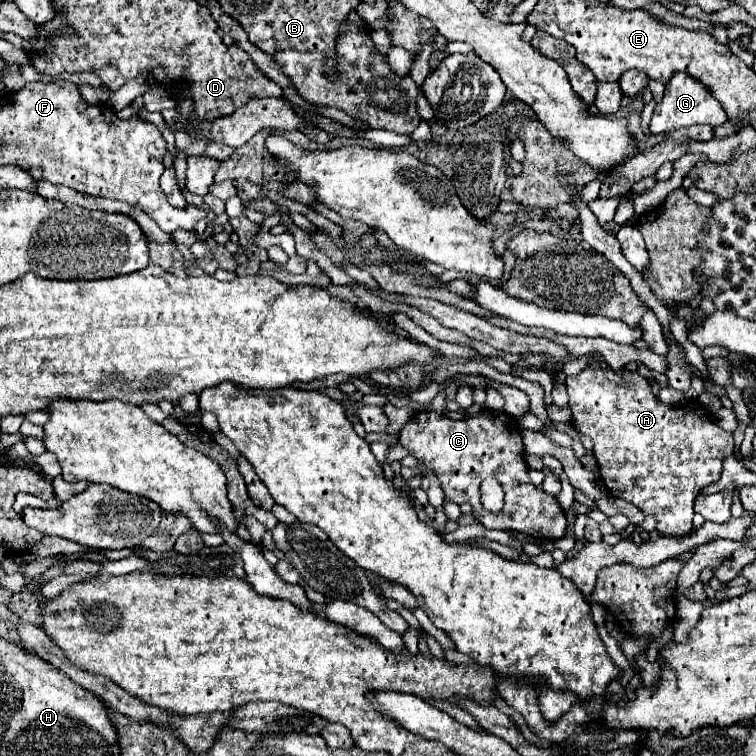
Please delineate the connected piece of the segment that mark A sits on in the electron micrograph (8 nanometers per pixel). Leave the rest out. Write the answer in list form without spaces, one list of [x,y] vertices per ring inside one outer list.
[[[593,356],[587,368],[577,376],[567,376],[565,386],[577,428],[595,444],[593,454],[607,492],[637,506],[643,514],[653,514],[659,534],[685,536],[693,526],[695,496],[721,478],[723,456],[735,452],[733,434],[721,430],[701,404],[667,406],[651,392],[649,382],[639,372],[629,372],[625,368],[615,372],[605,360],[599,360],[599,356]]]

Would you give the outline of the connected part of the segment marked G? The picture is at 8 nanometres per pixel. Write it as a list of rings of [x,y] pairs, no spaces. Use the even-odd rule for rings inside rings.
[[[677,72],[671,78],[671,82],[665,86],[663,100],[655,106],[649,130],[651,134],[665,134],[665,132],[673,132],[677,128],[695,126],[695,124],[709,124],[717,128],[717,126],[723,126],[727,120],[729,116],[725,114],[723,106],[717,104],[717,100],[707,92],[707,88],[701,86],[701,82],[691,80],[691,76],[685,76],[683,72]]]

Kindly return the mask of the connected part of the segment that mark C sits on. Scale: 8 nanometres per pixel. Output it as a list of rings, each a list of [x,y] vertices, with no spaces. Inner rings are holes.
[[[483,410],[479,416],[465,420],[451,420],[437,412],[417,412],[399,432],[399,442],[411,456],[433,470],[445,498],[455,504],[469,502],[473,506],[475,520],[479,520],[485,528],[513,528],[515,532],[529,534],[537,540],[559,540],[565,536],[567,518],[557,498],[531,484],[523,458],[523,440],[517,418],[495,410]],[[487,476],[497,478],[505,490],[505,508],[499,514],[487,512],[479,500],[479,484]]]

